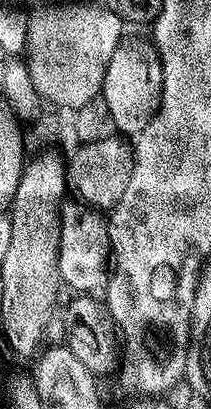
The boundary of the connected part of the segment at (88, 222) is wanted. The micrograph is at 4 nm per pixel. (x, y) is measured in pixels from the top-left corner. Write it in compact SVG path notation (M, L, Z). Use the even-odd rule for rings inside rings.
M67 200L62 203L58 267L63 287L71 286L78 290L74 292L82 296L94 296L105 291L110 283L112 245L110 223L101 209L89 206L82 200Z

